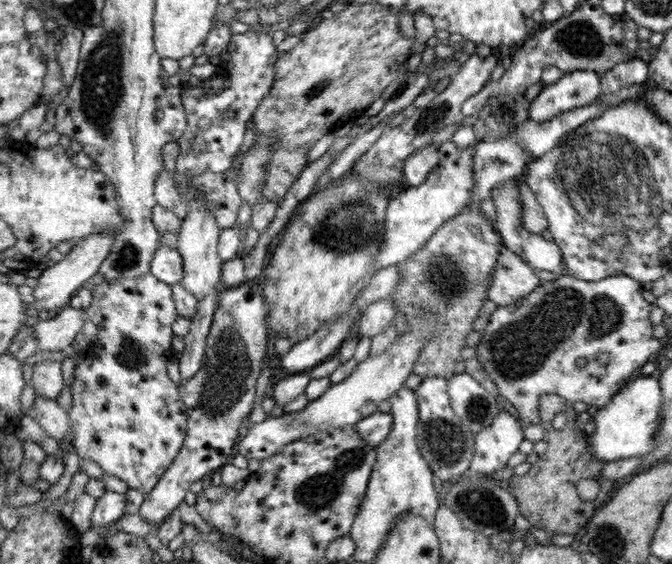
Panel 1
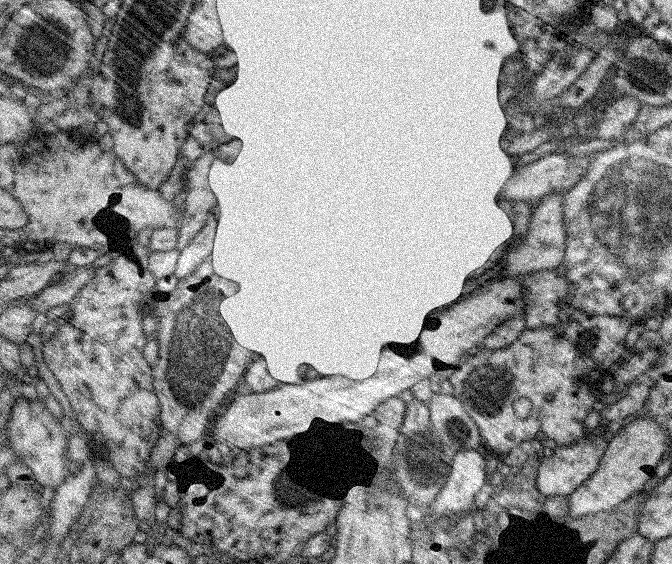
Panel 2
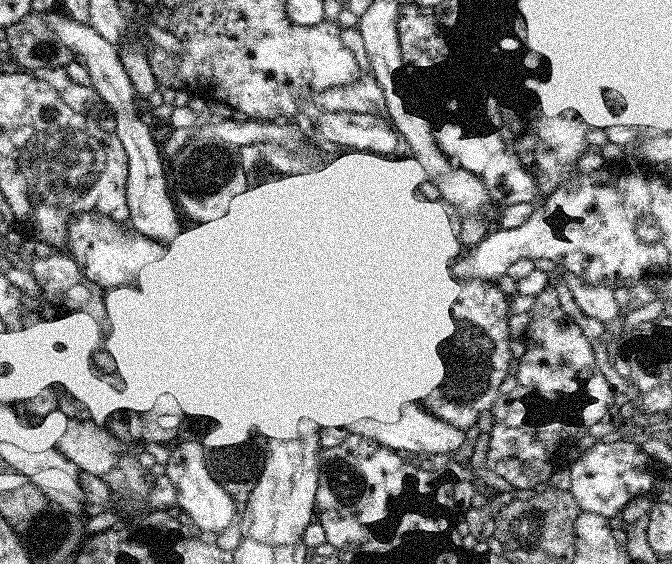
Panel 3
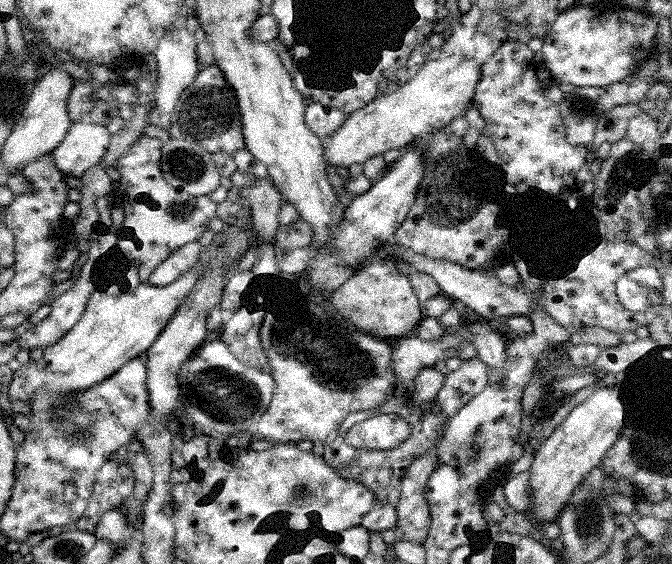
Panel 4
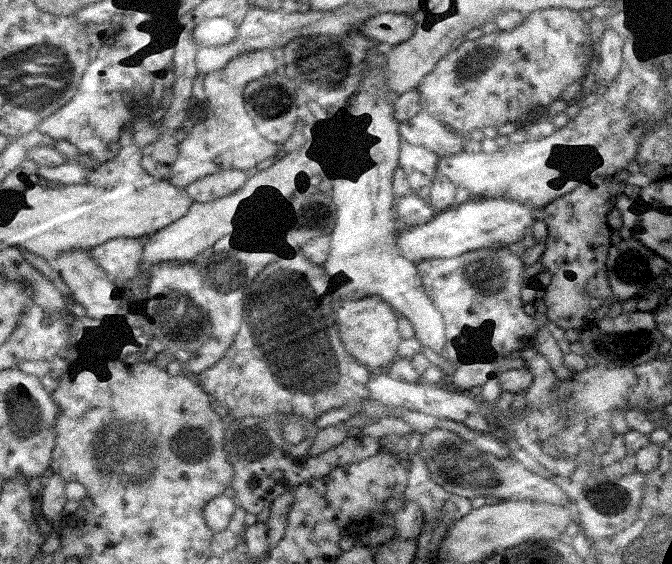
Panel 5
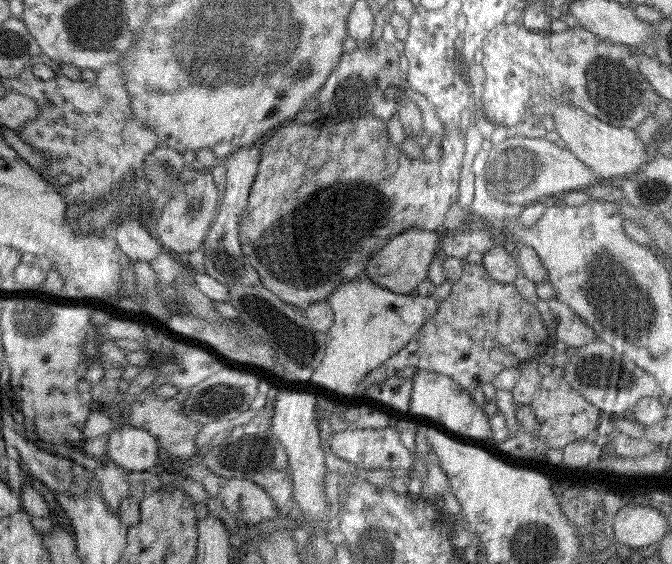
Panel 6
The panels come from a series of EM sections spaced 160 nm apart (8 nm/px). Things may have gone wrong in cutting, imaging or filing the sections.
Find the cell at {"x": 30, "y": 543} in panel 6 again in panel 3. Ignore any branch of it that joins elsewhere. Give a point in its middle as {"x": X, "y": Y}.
{"x": 6, "y": 561}

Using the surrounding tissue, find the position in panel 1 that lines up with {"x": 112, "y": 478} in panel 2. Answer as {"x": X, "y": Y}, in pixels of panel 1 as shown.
{"x": 128, "y": 508}

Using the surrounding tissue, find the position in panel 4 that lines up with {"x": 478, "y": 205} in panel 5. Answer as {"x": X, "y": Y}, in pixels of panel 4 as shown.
{"x": 416, "y": 142}

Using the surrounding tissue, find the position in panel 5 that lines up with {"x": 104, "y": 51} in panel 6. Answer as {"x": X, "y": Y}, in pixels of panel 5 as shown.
{"x": 36, "y": 404}

